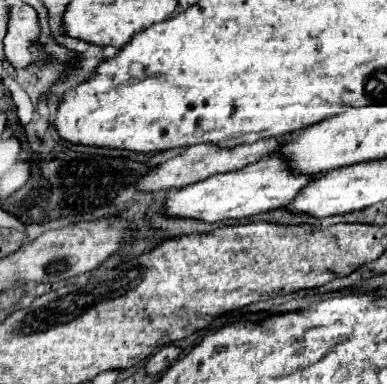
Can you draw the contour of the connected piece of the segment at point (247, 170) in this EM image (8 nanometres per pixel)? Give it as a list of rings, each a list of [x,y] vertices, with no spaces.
[[[270,154],[260,162],[248,164],[236,172],[206,178],[204,182],[184,186],[184,190],[172,190],[164,202],[164,214],[170,218],[192,218],[208,224],[240,220],[284,206],[284,202],[290,202],[296,196],[296,190],[300,190],[300,186],[304,186],[308,180],[310,176],[292,174],[286,168],[284,158]]]

